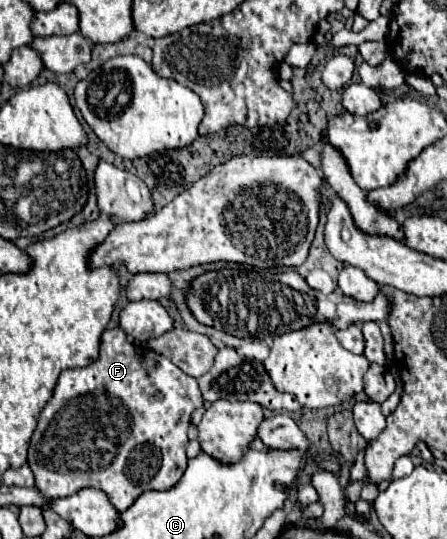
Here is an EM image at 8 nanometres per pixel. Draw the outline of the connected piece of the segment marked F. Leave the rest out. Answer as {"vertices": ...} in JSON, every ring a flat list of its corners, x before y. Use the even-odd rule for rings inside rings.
{"vertices":[[113,328,113,330,105,330,101,336,101,356,97,362,85,366,85,368,73,368,73,370,65,370,59,376,59,382,53,390,51,400,45,404,41,416,39,416,39,424,37,430,33,432,31,438,31,446,29,446,29,466,35,474,35,486,47,496,47,498,65,498,65,496,73,496,83,488,99,488,103,492,107,492,111,504,123,512,127,510,143,492,147,490,169,490,173,488,185,468,187,468,187,456,185,456,185,446,187,446,187,428,191,424,191,414,203,406,203,398,199,396,199,388,197,388,197,380,183,374,171,360,167,360,165,356,149,350,149,348,141,348,137,344,127,342,125,332,121,328]]}

